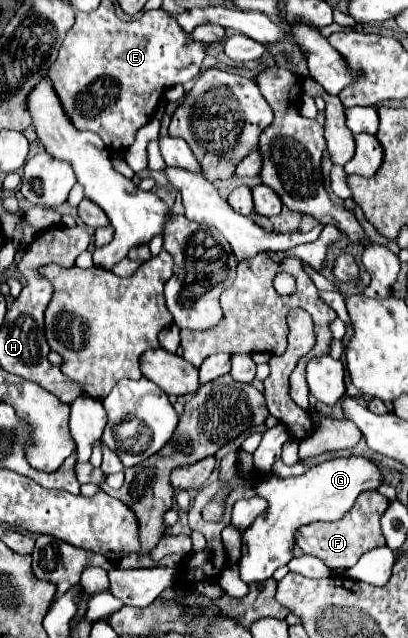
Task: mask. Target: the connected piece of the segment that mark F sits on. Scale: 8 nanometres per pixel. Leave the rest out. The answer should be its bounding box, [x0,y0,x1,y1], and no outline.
[296,492,390,572]

